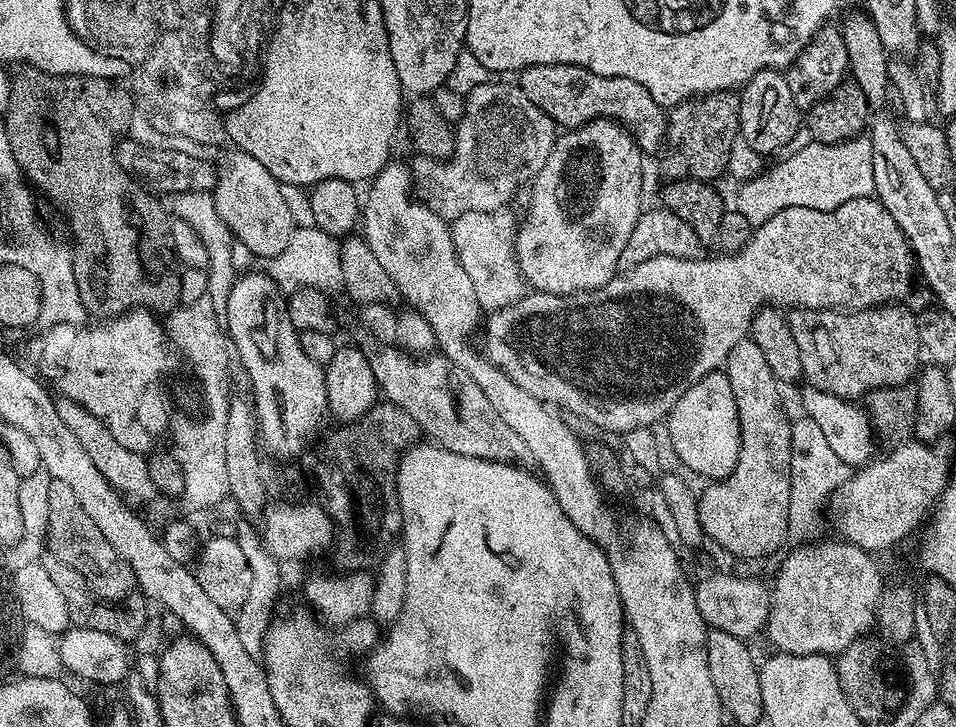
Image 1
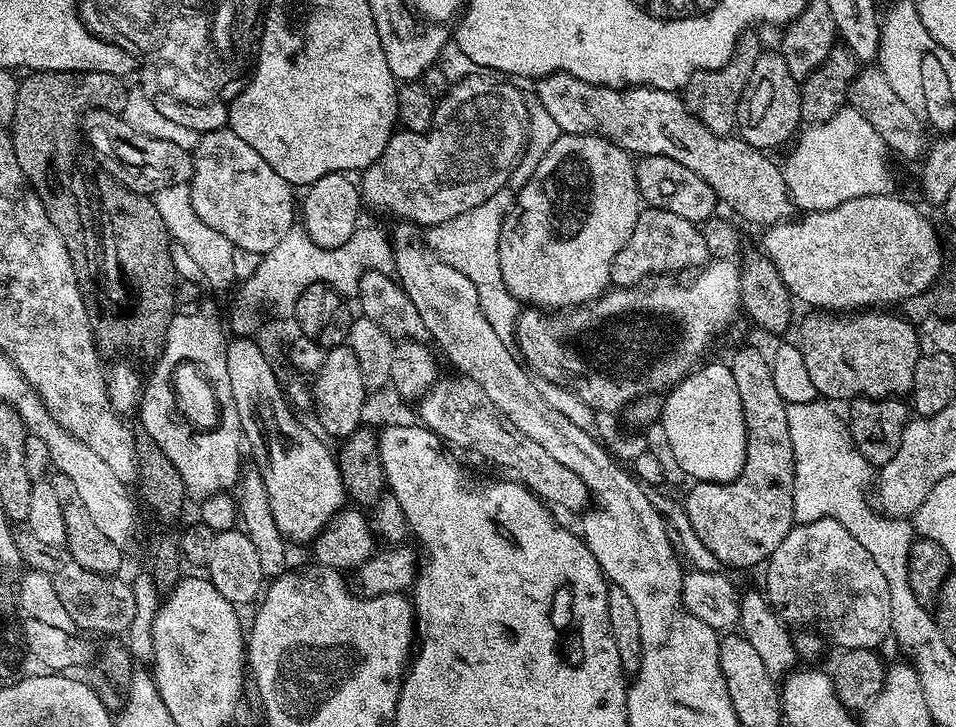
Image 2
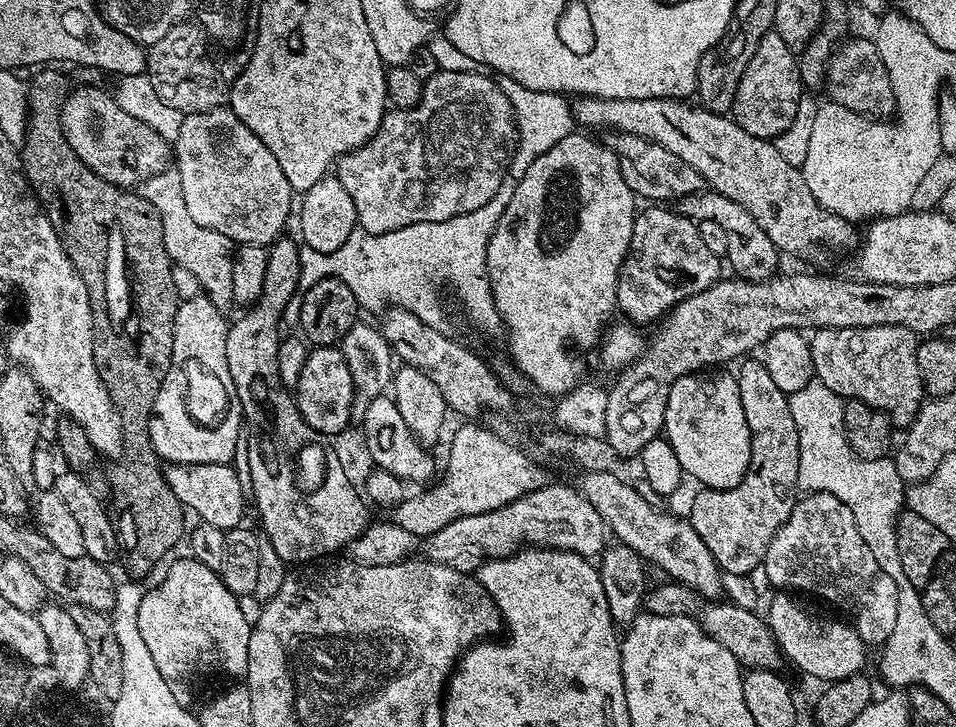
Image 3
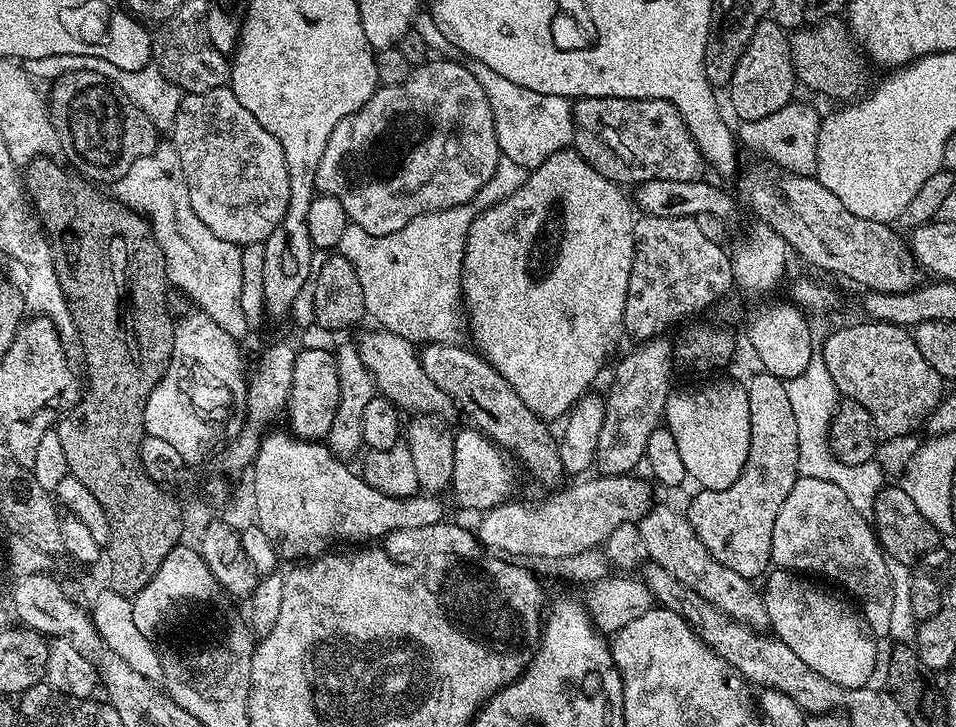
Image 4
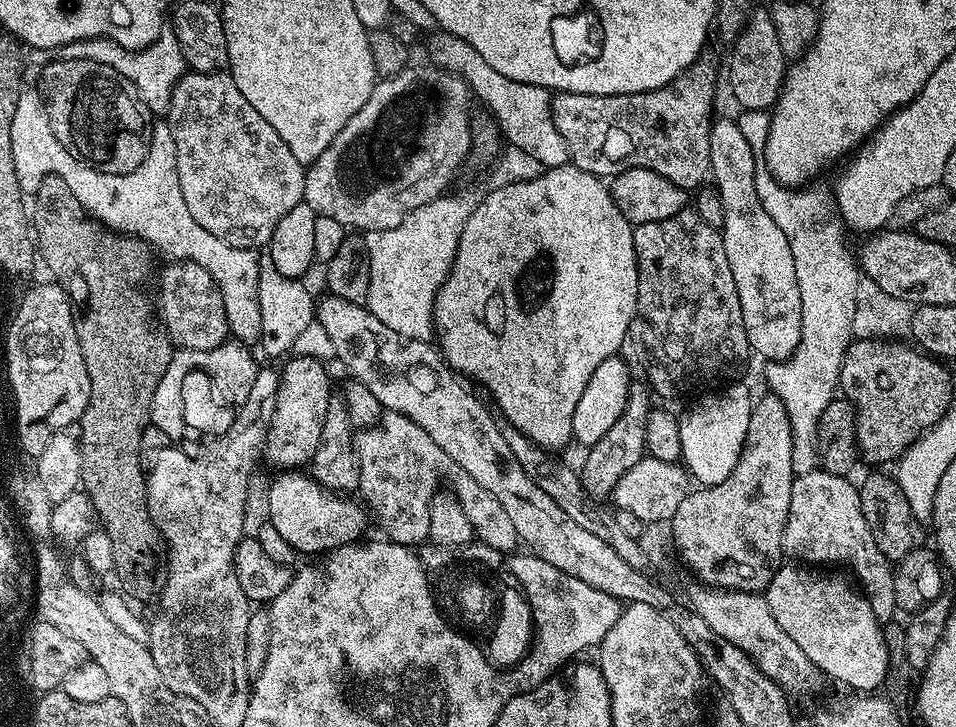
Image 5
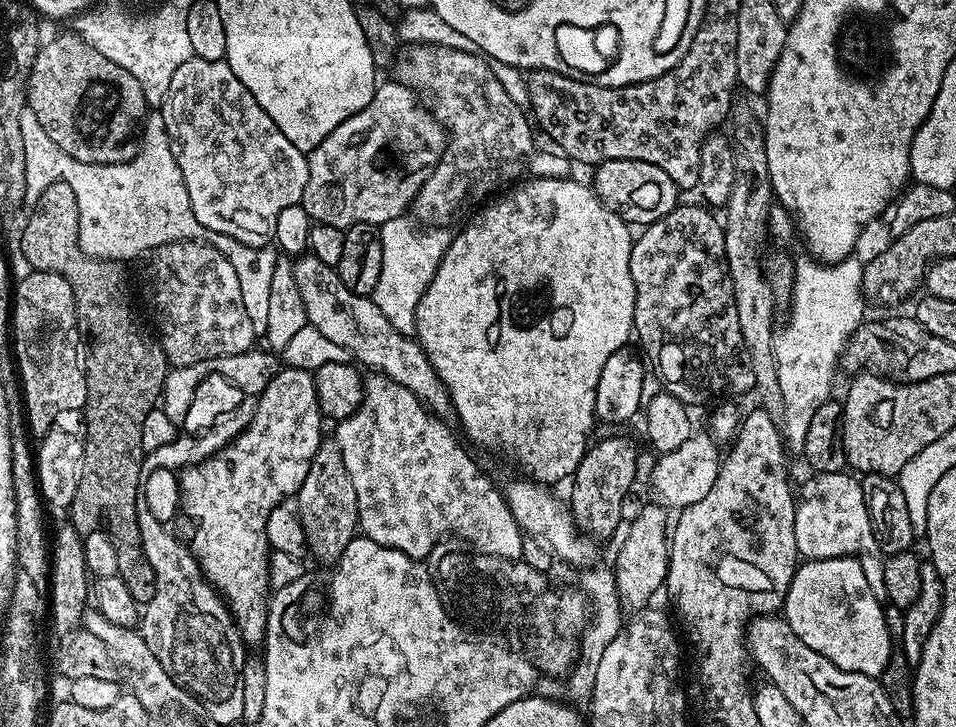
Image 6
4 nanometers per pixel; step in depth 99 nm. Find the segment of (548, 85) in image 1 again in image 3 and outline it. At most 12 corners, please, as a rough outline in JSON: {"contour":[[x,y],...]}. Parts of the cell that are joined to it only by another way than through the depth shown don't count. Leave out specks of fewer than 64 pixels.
{"contour":[[576,96],[581,129],[654,141],[781,253],[852,240],[772,140],[683,99]]}

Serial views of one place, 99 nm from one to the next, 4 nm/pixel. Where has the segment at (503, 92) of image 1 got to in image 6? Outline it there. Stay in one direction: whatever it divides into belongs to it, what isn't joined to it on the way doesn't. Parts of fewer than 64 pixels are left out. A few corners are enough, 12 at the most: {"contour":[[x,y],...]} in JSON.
{"contour":[[395,82],[313,152],[300,204],[347,230],[405,215],[448,133]]}

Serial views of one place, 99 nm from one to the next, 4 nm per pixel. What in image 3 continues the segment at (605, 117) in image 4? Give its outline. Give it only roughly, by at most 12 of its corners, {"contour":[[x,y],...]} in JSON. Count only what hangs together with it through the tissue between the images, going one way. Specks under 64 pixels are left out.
{"contour":[[634,134],[606,143],[644,202],[705,191],[678,154]]}

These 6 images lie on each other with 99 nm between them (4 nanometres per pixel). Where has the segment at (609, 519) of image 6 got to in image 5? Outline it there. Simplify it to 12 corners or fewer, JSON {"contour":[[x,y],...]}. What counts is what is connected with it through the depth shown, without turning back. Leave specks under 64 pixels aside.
{"contour":[[633,383],[622,418],[587,449],[580,483],[611,497],[644,459],[649,389]]}

